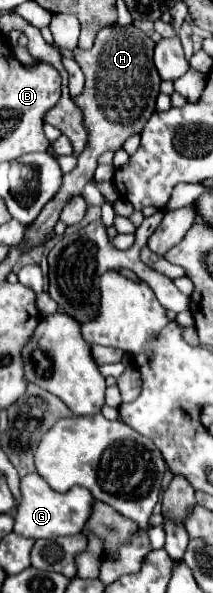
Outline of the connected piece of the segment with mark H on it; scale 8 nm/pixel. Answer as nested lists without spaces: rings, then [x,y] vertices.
[[[105,26],[99,30],[95,44],[91,50],[73,50],[73,58],[81,66],[85,74],[85,88],[79,94],[79,98],[73,98],[75,104],[83,112],[83,126],[87,128],[87,146],[77,156],[77,168],[63,176],[61,190],[47,202],[39,218],[31,224],[31,228],[25,234],[25,240],[31,244],[41,242],[45,236],[53,236],[53,226],[59,220],[59,214],[63,206],[83,192],[83,186],[93,180],[97,158],[105,150],[119,150],[125,140],[133,134],[141,134],[143,126],[155,112],[155,100],[159,94],[159,74],[153,64],[153,48],[155,42],[141,32],[137,26]]]

